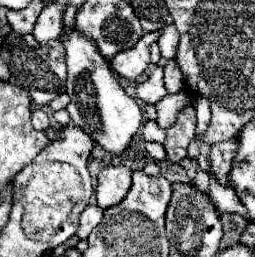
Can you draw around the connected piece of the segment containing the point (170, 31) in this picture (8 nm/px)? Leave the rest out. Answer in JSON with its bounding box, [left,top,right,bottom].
[158,26,180,58]

